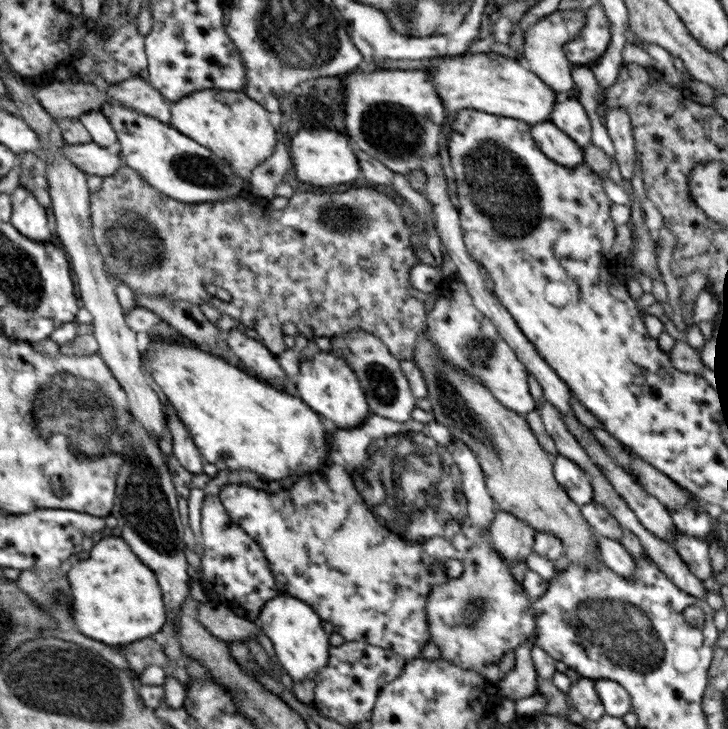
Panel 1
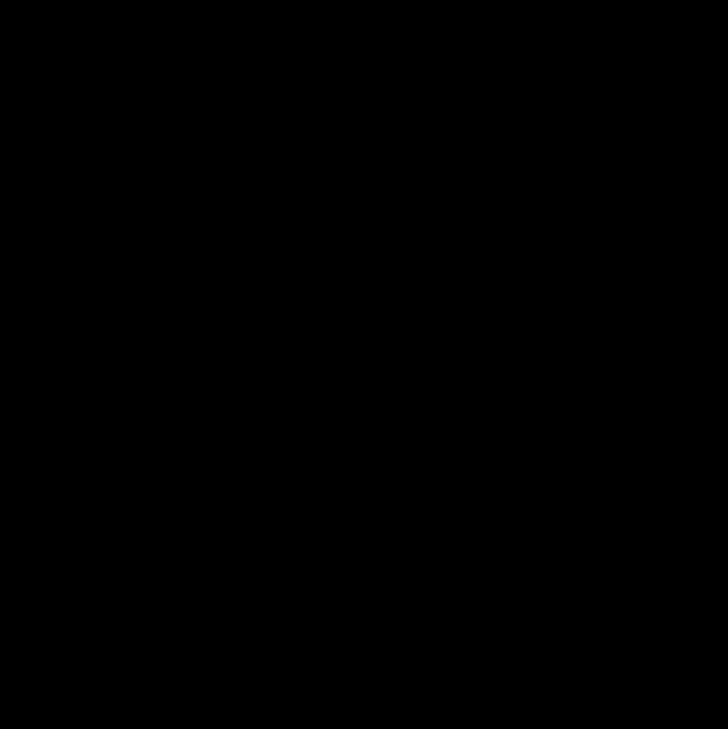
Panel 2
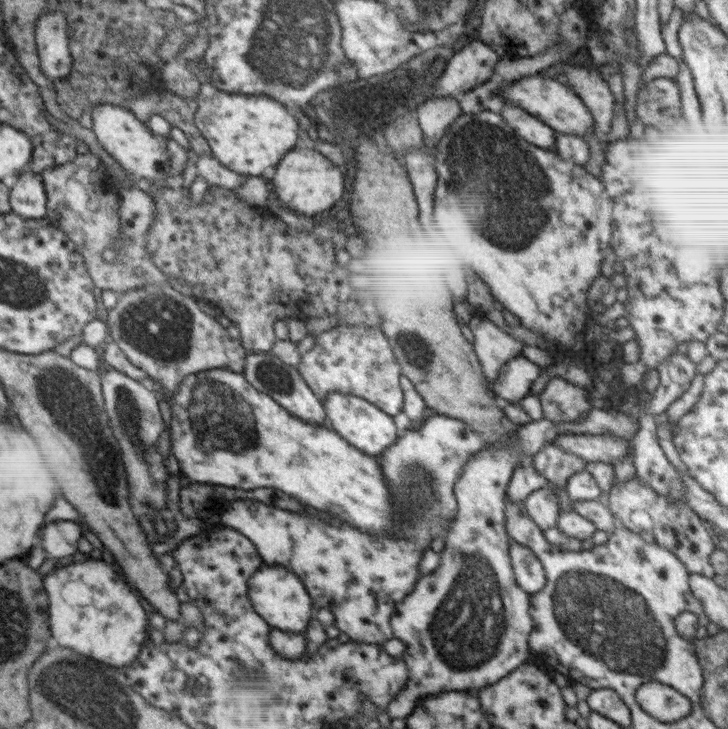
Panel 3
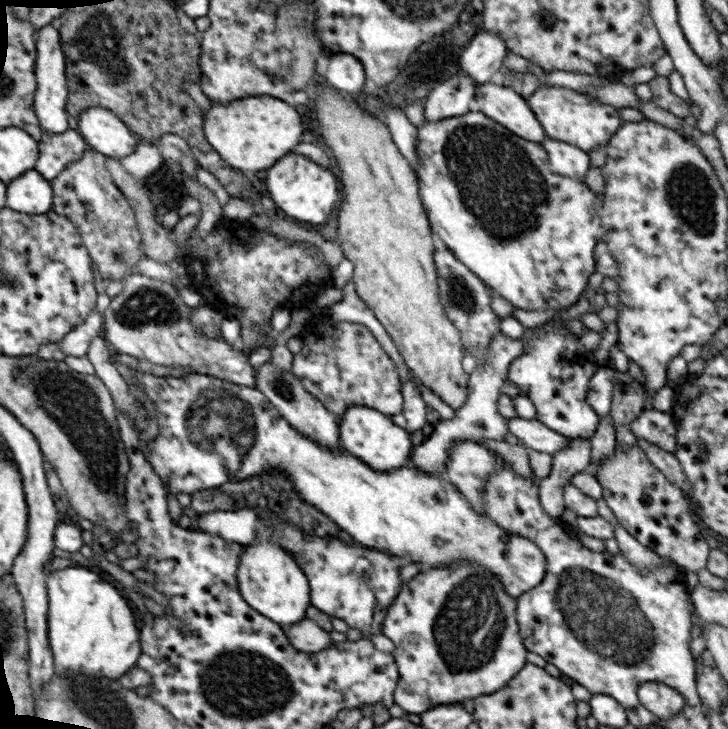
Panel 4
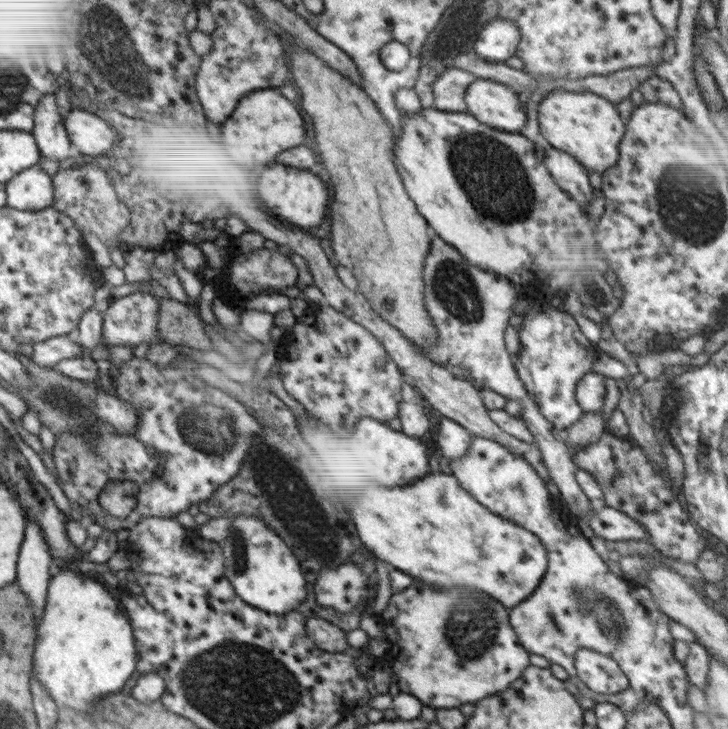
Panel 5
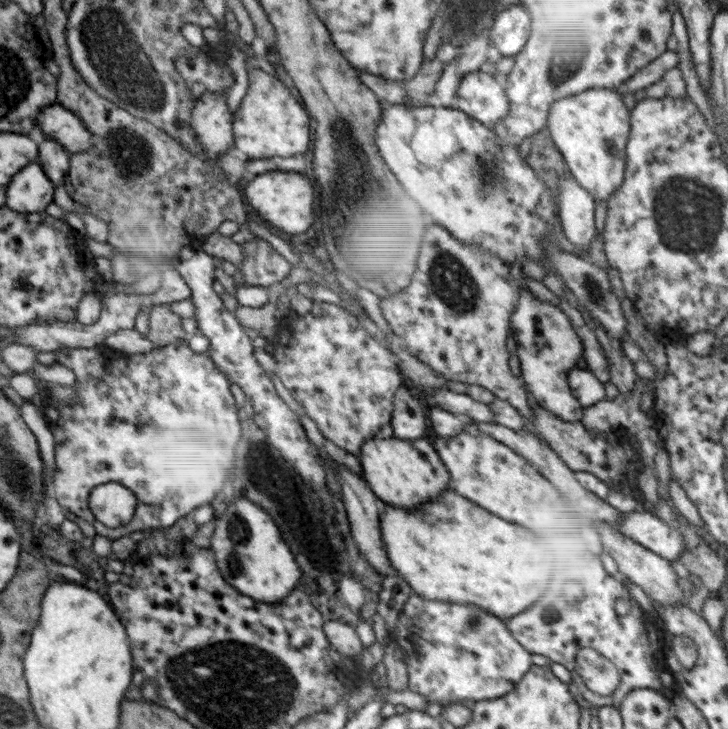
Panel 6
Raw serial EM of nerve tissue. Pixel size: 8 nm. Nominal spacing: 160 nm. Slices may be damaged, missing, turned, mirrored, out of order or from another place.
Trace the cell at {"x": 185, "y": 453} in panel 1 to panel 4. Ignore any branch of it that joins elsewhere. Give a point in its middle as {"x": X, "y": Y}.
{"x": 149, "y": 320}

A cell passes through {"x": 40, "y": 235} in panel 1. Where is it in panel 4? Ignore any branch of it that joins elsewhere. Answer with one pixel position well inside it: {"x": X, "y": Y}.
{"x": 31, "y": 194}

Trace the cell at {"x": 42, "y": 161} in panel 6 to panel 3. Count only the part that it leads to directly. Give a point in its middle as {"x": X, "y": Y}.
{"x": 56, "y": 58}

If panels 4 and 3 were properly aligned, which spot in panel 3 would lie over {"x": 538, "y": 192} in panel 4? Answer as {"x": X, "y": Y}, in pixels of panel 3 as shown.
{"x": 538, "y": 192}

